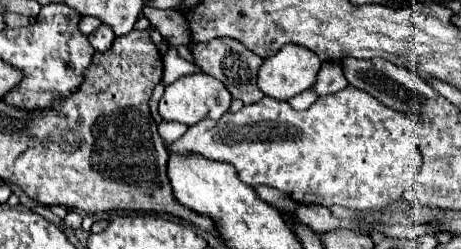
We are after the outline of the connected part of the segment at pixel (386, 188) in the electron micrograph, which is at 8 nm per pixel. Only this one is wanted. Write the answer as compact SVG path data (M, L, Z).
M347 86L337 94L321 96L307 110L293 110L287 102L263 96L259 102L243 106L235 114L223 118L203 120L187 130L187 134L173 142L171 148L177 152L201 152L211 160L223 160L237 168L239 180L247 186L267 184L299 204L321 204L321 206L345 206L351 210L375 210L383 208L403 196L407 188L415 184L421 170L423 158L419 150L417 122L413 116L397 112L363 90Z

